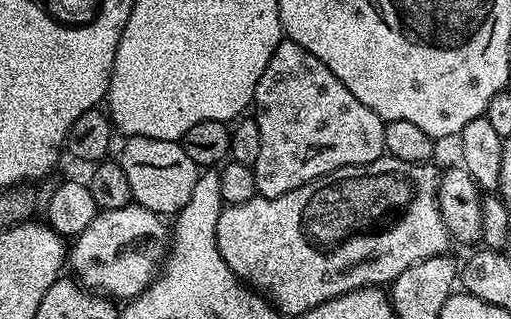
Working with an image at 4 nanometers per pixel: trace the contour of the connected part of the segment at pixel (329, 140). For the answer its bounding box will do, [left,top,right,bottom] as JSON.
[253,40,384,198]

